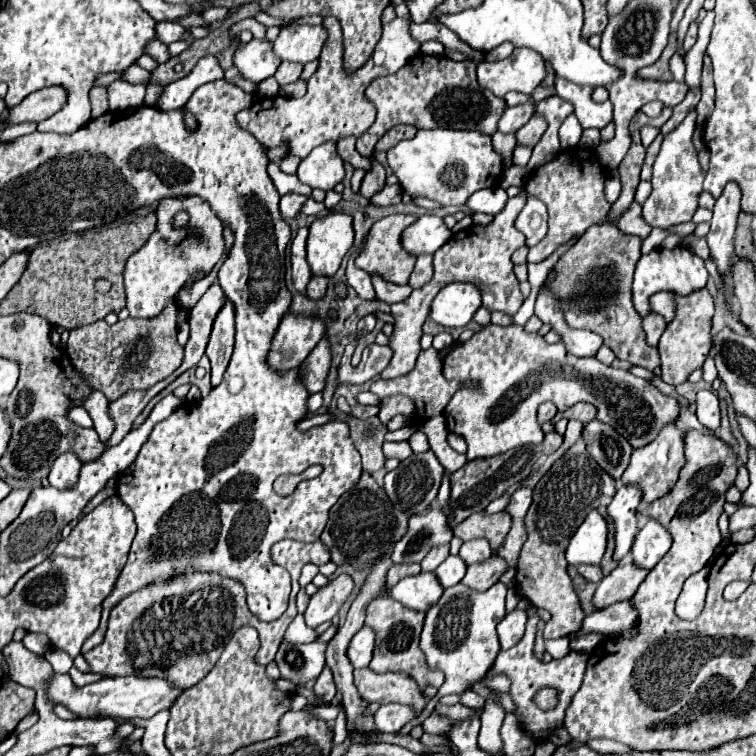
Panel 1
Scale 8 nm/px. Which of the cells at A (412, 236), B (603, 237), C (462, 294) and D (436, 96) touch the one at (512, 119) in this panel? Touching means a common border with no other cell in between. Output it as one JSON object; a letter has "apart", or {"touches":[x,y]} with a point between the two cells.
{"A":"apart","B":"apart","C":"apart","D":{"touches":[499,119]}}

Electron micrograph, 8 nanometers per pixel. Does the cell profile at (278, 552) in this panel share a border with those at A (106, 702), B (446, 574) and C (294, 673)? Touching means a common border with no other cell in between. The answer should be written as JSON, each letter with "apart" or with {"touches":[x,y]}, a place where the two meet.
{"A":{"touches":[147,677]},"B":"apart","C":{"touches":[277,650]}}

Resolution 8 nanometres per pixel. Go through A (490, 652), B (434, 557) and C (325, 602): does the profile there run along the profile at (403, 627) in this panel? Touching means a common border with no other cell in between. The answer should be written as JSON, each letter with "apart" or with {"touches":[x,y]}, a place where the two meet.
{"A":{"touches":[424,657]},"B":"apart","C":"apart"}

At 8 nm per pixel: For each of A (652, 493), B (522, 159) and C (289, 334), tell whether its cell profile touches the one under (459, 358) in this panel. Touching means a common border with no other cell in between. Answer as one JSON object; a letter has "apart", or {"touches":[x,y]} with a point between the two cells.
{"A":{"touches":[655,438]},"B":"apart","C":"apart"}

